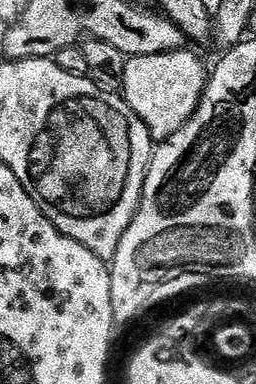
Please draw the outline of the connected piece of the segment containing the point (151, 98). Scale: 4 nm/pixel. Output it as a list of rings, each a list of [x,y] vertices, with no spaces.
[[[189,50],[161,53],[157,56],[127,58],[121,85],[121,97],[149,128],[156,143],[165,142],[195,115],[203,98],[207,68]]]

